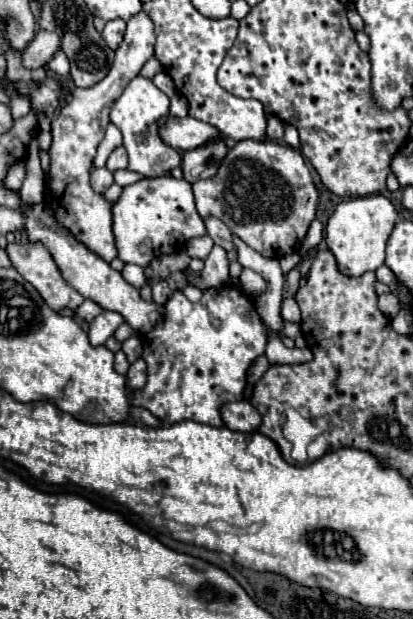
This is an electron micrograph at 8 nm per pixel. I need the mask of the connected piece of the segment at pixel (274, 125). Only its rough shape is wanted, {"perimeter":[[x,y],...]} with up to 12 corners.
{"perimeter":[[276,116],[268,118],[270,140],[282,142],[284,124]]}

